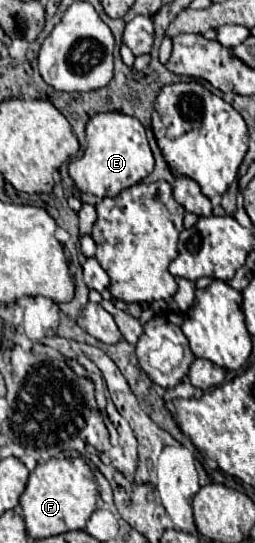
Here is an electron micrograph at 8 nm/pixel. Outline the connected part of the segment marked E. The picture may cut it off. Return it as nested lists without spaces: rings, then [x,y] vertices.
[[[122,112],[96,114],[86,124],[86,140],[88,146],[82,158],[70,162],[68,166],[70,178],[84,194],[94,194],[98,198],[118,196],[122,190],[146,178],[154,168],[154,156],[146,140],[146,130],[134,116],[126,116]]]

